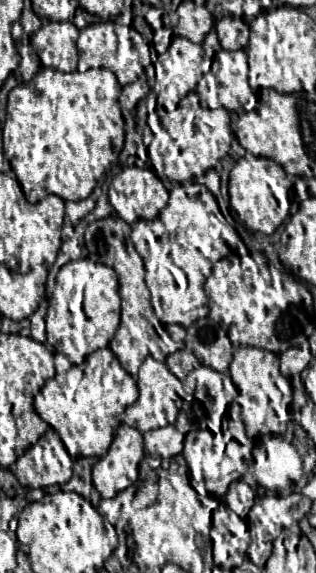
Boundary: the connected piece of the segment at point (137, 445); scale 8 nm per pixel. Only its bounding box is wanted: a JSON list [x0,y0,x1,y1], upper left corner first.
[92,424,144,498]

